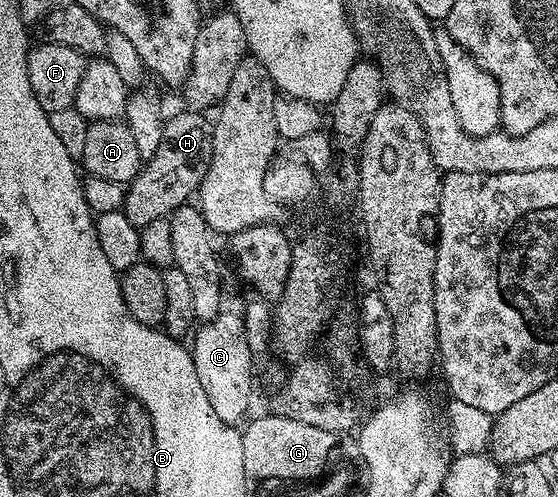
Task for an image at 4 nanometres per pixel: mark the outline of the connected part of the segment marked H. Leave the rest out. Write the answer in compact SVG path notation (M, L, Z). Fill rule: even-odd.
M193 109L184 110L175 115L170 114L166 118L159 148L149 160L146 160L140 174L126 188L122 211L131 225L135 225L139 229L148 227L151 221L170 216L178 208L184 206L190 200L188 198L192 194L194 196L200 190L203 178L207 175L207 169L210 168L214 149L212 124L201 117L200 112Z

